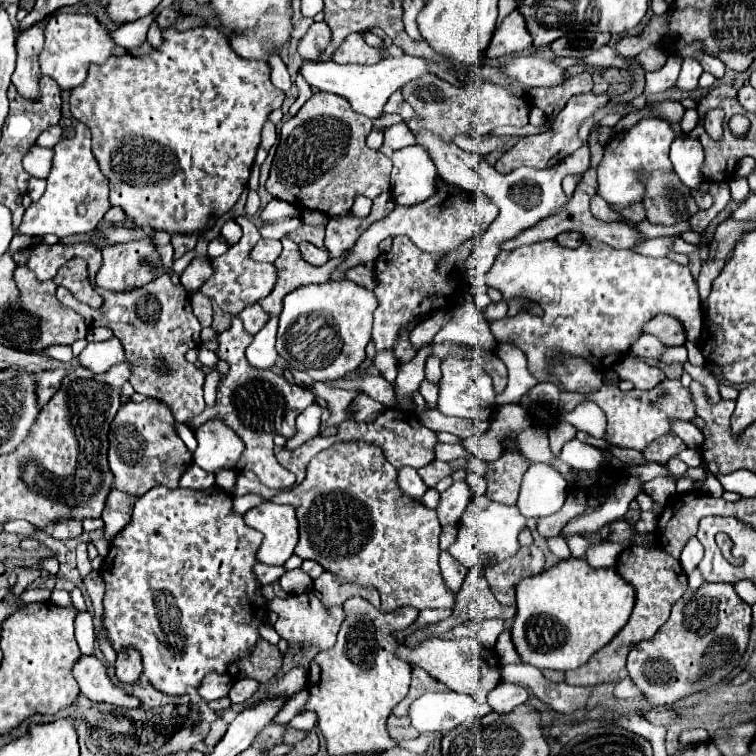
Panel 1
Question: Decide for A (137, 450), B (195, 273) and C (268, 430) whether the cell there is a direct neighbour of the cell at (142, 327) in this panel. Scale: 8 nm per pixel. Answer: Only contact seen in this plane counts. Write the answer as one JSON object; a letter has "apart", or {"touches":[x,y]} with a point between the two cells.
{"A":{"touches":[164,403]},"B":{"touches":[186,289]},"C":{"touches":[197,415]}}

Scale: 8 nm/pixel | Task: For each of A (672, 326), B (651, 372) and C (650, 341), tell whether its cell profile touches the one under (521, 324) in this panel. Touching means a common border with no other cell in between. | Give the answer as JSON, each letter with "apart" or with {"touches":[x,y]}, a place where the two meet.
{"A":{"touches":[671,316]},"B":{"touches":[618,361]},"C":{"touches":[633,343]}}

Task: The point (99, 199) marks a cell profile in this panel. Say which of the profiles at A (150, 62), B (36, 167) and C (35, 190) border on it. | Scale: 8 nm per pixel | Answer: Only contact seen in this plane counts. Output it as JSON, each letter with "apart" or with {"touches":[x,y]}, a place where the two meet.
{"A":{"touches":[104,177]},"B":{"touches":[52,163]},"C":{"touches":[43,193]}}

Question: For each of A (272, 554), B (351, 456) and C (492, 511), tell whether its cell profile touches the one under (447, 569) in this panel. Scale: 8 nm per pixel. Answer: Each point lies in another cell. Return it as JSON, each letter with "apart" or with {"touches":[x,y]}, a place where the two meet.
{"A":"apart","B":{"touches":[442,576]},"C":{"touches":[456,560]}}

